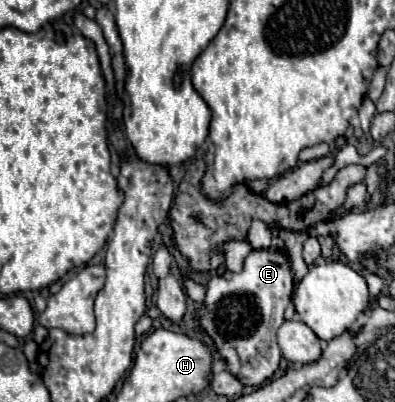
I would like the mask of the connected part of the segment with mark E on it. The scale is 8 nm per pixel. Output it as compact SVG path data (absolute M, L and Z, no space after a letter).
M252 250L242 272L224 272L210 276L206 300L196 312L198 324L210 334L218 354L242 384L260 386L268 380L282 358L276 342L276 330L284 322L284 310L292 296L294 274L284 252Z

